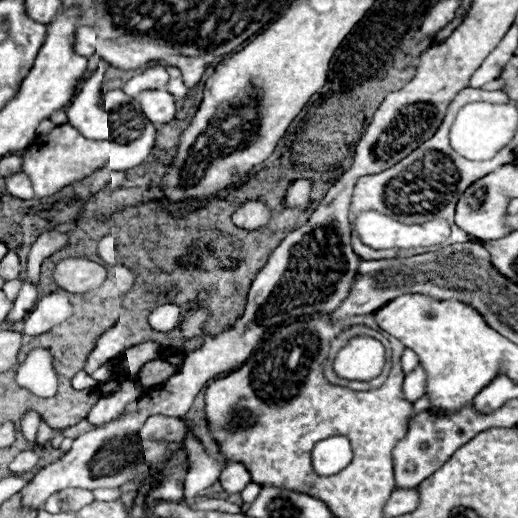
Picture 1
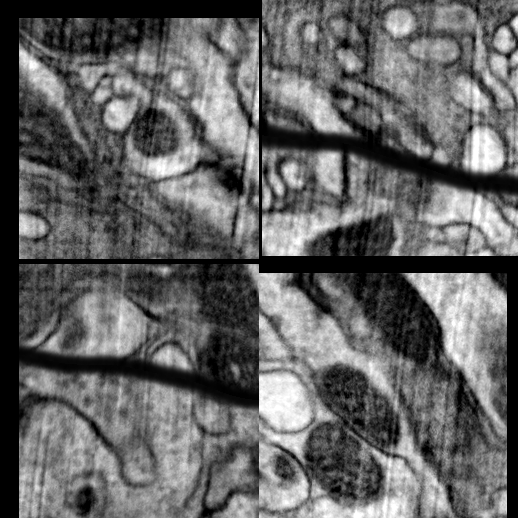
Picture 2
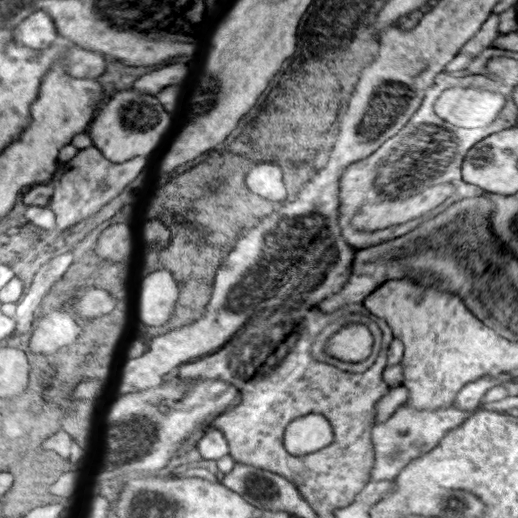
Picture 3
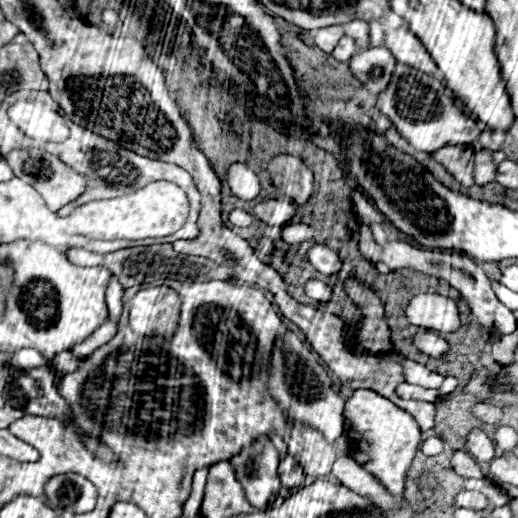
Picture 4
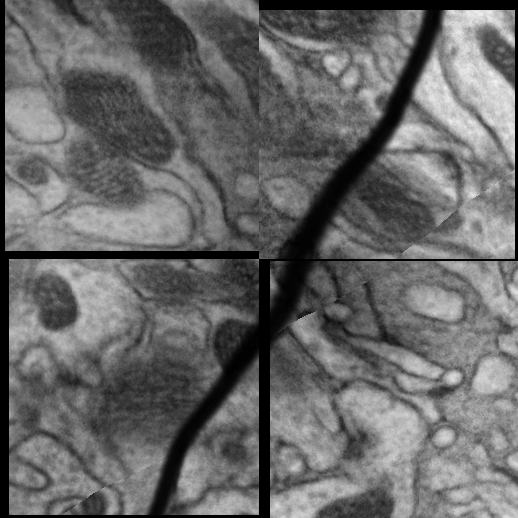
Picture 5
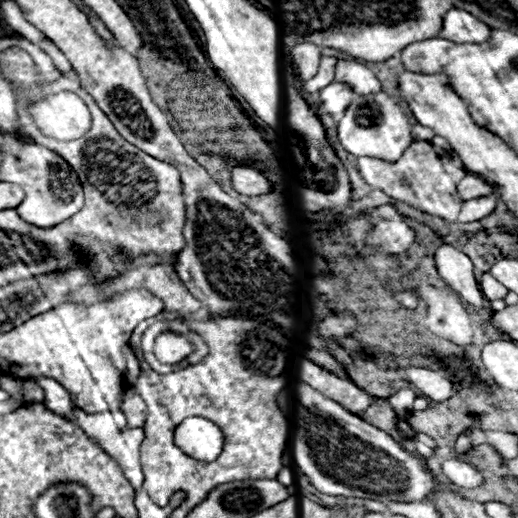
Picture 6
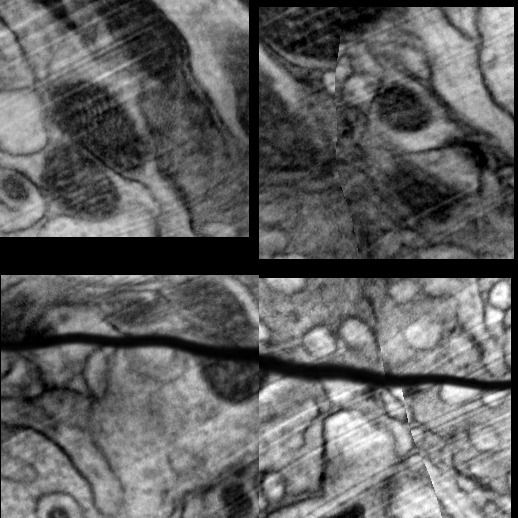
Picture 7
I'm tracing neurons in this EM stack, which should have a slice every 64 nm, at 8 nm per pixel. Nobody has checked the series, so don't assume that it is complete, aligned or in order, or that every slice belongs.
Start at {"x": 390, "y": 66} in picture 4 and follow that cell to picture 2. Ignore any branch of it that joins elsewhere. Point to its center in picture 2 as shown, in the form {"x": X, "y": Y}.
{"x": 120, "y": 112}

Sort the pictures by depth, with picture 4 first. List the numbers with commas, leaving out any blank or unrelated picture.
4, 5, 7, 2, 1, 3, 6

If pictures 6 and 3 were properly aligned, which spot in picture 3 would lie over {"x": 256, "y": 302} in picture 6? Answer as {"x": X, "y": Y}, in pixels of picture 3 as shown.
{"x": 275, "y": 303}

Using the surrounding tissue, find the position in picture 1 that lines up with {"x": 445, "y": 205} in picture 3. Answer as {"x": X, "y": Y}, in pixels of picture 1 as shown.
{"x": 438, "y": 246}

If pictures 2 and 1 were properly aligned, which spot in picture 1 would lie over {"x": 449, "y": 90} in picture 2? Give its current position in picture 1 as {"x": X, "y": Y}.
{"x": 66, "y": 312}

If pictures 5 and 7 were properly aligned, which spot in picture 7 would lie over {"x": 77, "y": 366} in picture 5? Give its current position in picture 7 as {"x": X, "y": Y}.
{"x": 64, "y": 374}

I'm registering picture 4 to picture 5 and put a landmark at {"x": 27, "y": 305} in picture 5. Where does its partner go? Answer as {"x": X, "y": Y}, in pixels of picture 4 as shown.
{"x": 16, "y": 313}

